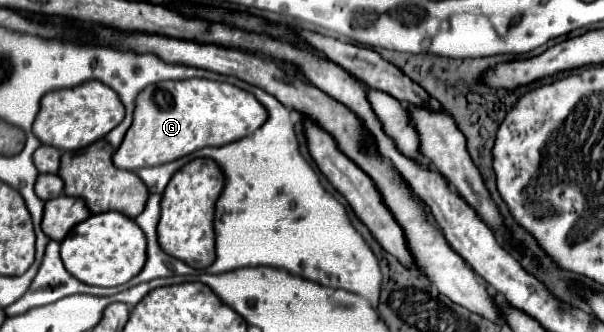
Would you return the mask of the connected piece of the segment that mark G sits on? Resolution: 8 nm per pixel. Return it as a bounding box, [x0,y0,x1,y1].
[113,79,267,171]

